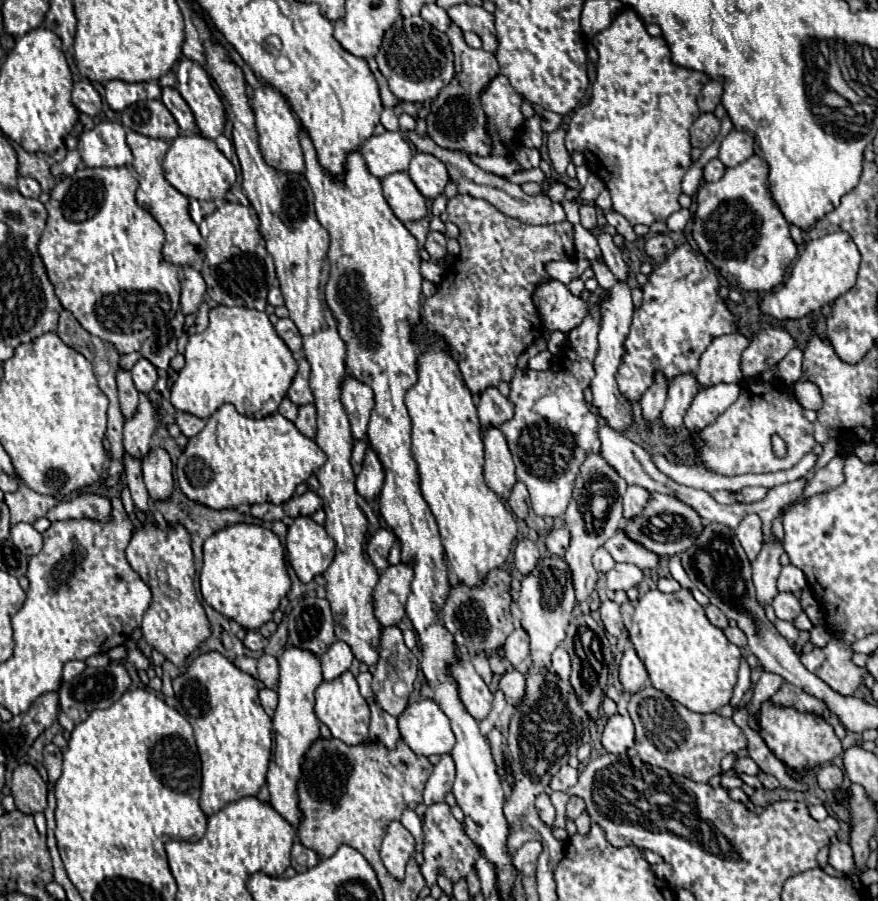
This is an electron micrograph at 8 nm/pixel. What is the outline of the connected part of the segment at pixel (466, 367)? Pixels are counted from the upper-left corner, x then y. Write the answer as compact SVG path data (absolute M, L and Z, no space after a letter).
M454 196L448 200L448 206L442 214L442 220L454 222L460 228L458 244L460 254L450 270L450 278L444 276L434 296L426 298L422 304L422 318L426 330L430 334L440 336L448 344L450 356L458 362L460 376L472 394L482 394L490 386L498 386L500 382L512 382L516 372L516 360L520 354L532 346L536 338L542 336L542 324L534 306L534 292L540 284L548 282L550 276L546 272L546 264L554 260L574 260L574 226L564 220L560 224L544 224L530 226L518 218L510 218L494 208L486 200L478 200L472 196Z

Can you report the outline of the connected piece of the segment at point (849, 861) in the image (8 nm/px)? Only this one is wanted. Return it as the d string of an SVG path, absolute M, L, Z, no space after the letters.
M832 842L830 844L830 860L828 860L828 864L832 868L836 868L838 872L846 874L846 876L856 874L854 854L852 854L850 844L846 844L846 842Z

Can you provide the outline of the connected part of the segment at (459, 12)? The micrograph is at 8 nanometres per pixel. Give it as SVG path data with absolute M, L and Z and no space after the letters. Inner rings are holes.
M458 4L448 10L448 16L456 26L462 30L470 30L480 36L482 48L488 52L498 50L498 40L496 40L496 28L494 28L494 14L486 12L482 6L468 6L468 4Z

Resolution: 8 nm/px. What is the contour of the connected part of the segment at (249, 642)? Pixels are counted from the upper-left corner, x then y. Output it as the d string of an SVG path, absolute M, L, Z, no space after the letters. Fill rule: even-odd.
M250 630L242 642L250 650L264 650L264 646L266 646L266 638L260 632L254 632L254 630Z

